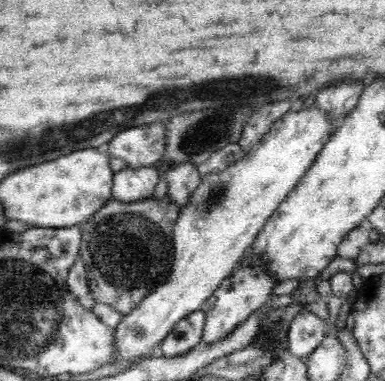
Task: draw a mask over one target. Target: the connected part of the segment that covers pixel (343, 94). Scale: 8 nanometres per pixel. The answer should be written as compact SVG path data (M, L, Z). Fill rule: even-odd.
M359 81L329 85L329 87L325 87L317 93L317 103L315 105L319 105L319 109L331 113L331 117L341 119L343 115L351 113L359 105L365 89L367 87Z

